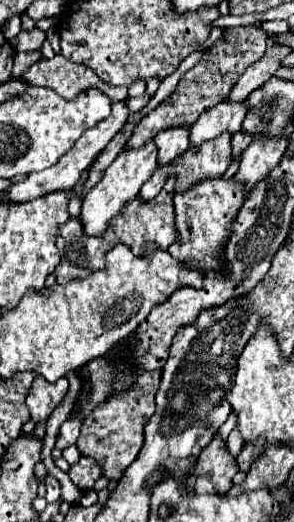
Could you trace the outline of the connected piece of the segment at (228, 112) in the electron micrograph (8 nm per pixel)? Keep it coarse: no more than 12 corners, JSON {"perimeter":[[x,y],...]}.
{"perimeter":[[221,102],[191,128],[191,148],[223,132],[235,134],[245,104]]}

